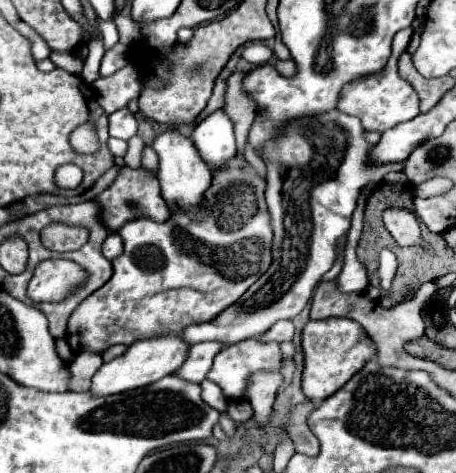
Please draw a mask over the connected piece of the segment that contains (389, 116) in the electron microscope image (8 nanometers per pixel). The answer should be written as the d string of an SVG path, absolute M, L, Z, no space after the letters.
M411 27L401 29L393 39L393 53L389 57L389 63L379 73L355 79L341 89L341 99L339 99L337 109L345 111L347 115L359 117L363 127L369 129L369 131L383 133L383 131L419 115L419 97L417 97L415 89L409 83L405 83L397 73L397 59L407 49L407 45L411 41L411 35L413 35Z

